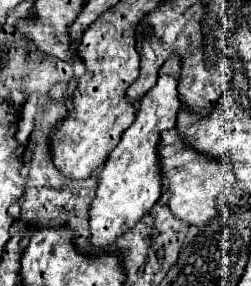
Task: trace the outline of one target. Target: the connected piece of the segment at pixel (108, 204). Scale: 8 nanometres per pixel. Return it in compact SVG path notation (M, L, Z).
M170 57L160 69L158 83L140 99L136 121L122 133L120 143L108 155L98 179L96 199L90 205L92 245L104 247L116 241L116 237L126 233L126 229L132 229L132 225L136 225L160 199L162 169L160 169L158 143L160 143L160 133L176 125L176 117L182 107L180 95L176 89L178 79L180 79L180 59Z

